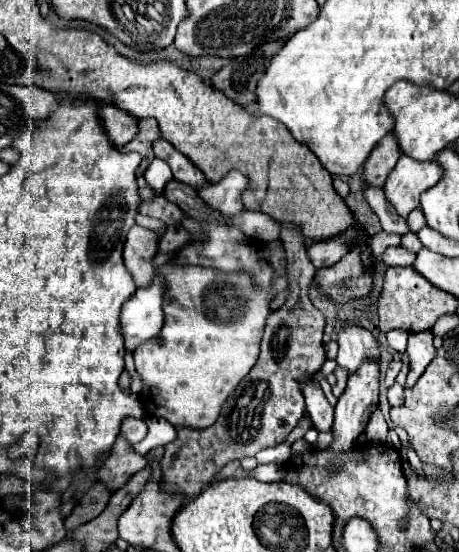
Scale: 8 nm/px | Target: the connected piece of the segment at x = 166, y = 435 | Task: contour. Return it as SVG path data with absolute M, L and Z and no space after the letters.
M146 417L148 423L148 435L144 441L134 445L134 451L138 451L140 455L148 455L150 449L154 447L164 447L170 441L176 439L176 429L162 417Z

